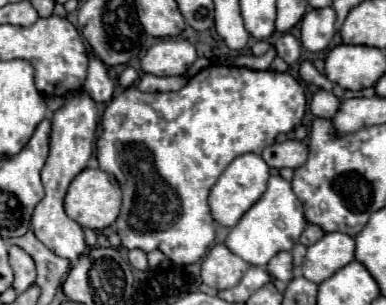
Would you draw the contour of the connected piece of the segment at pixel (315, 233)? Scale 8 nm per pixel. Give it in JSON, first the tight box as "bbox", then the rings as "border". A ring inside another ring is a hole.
{"bbox":[298,225,324,245],"border":[[[308,225],[306,227],[306,231],[300,235],[300,239],[298,239],[298,243],[302,243],[302,245],[314,245],[320,237],[324,235],[324,231],[320,229],[320,227],[314,227],[314,225]]]}

